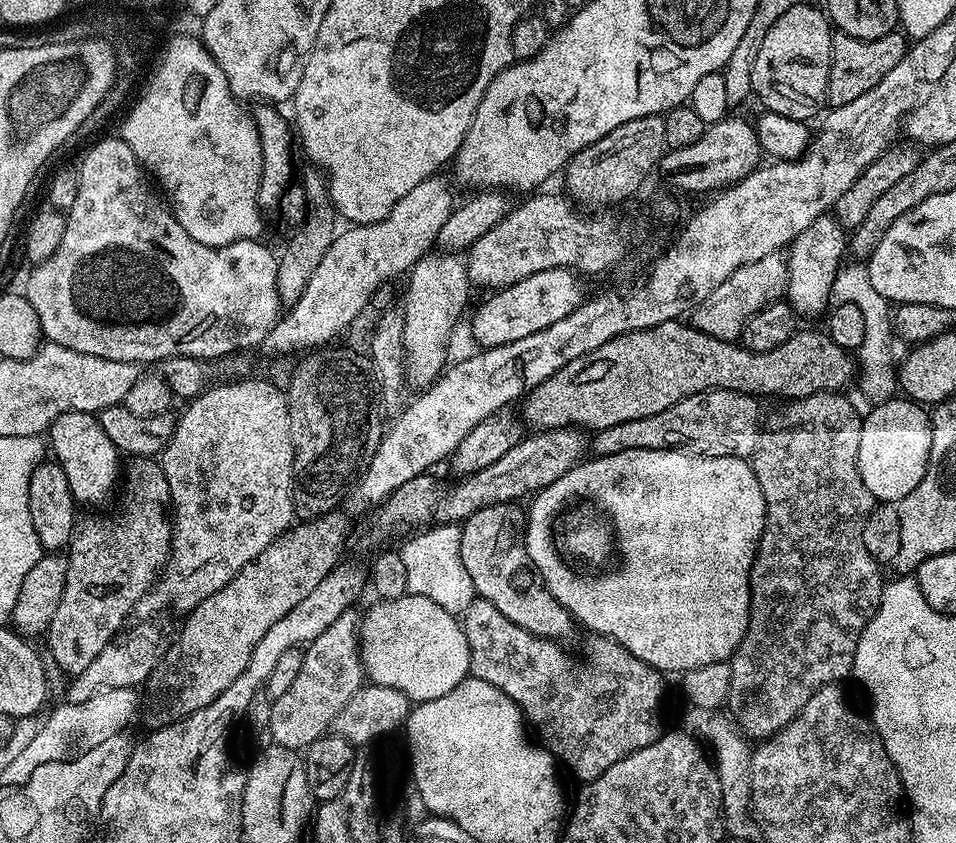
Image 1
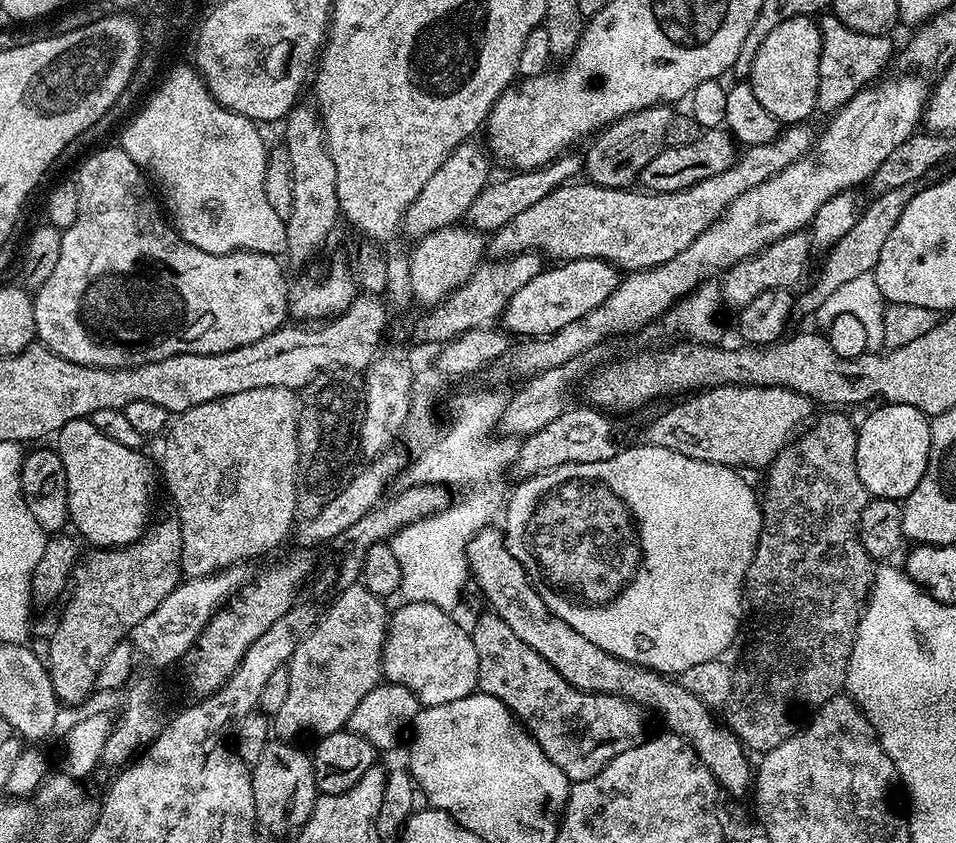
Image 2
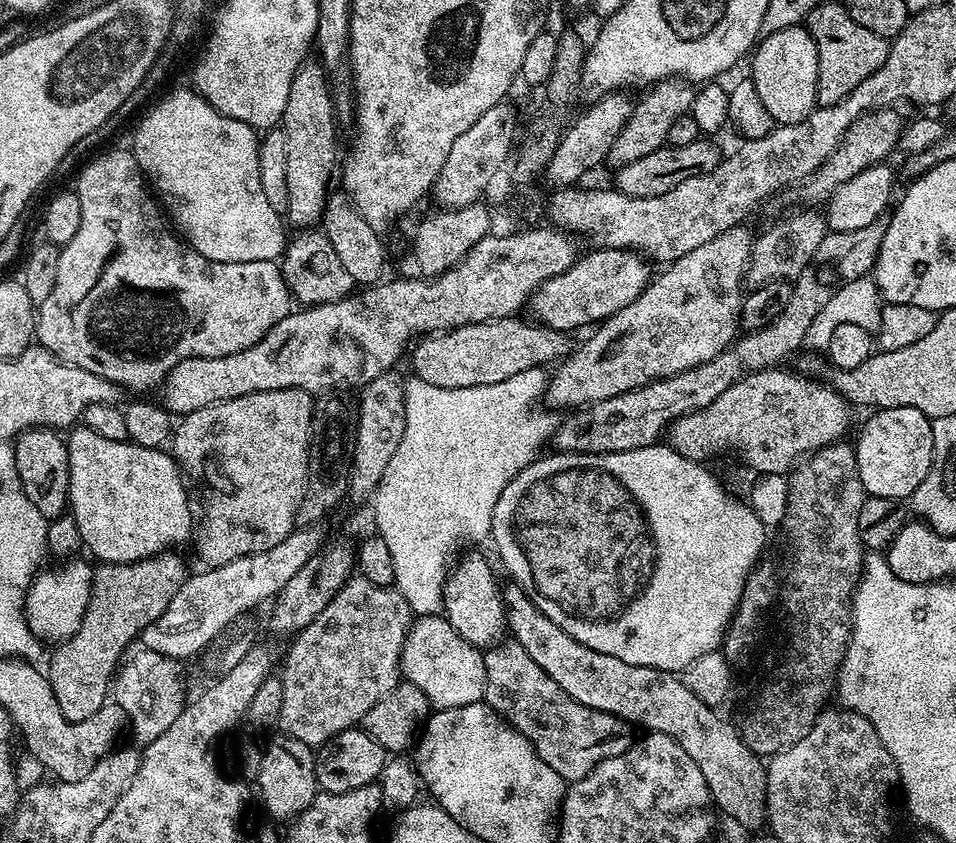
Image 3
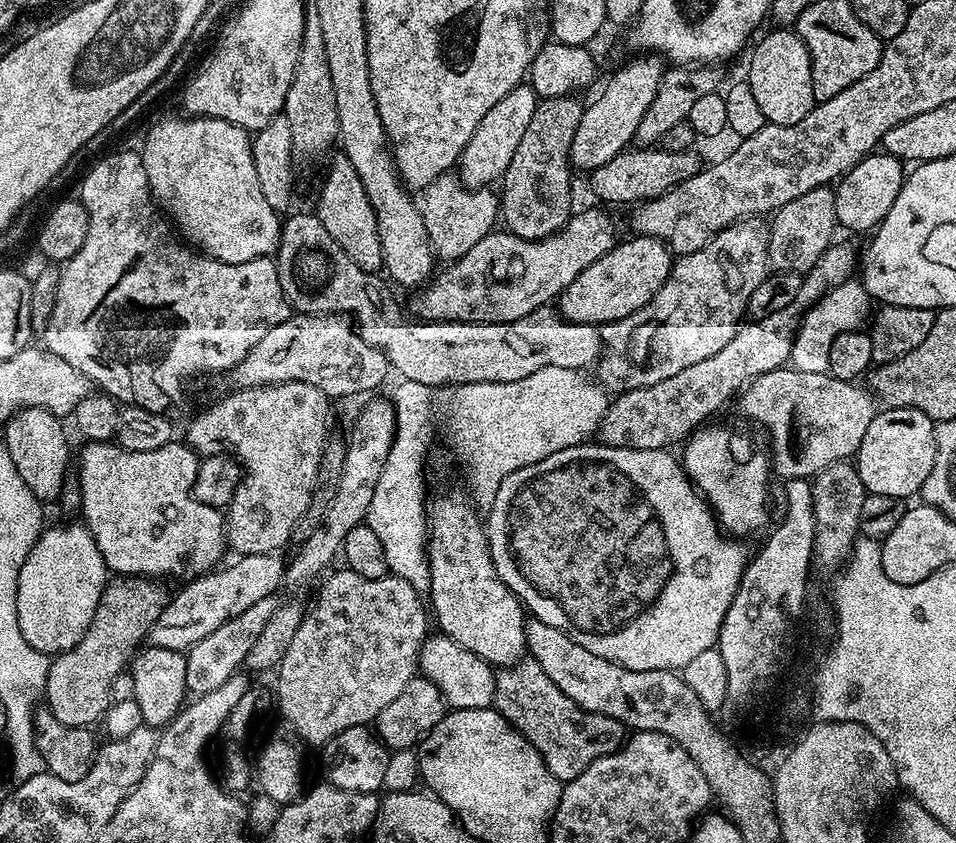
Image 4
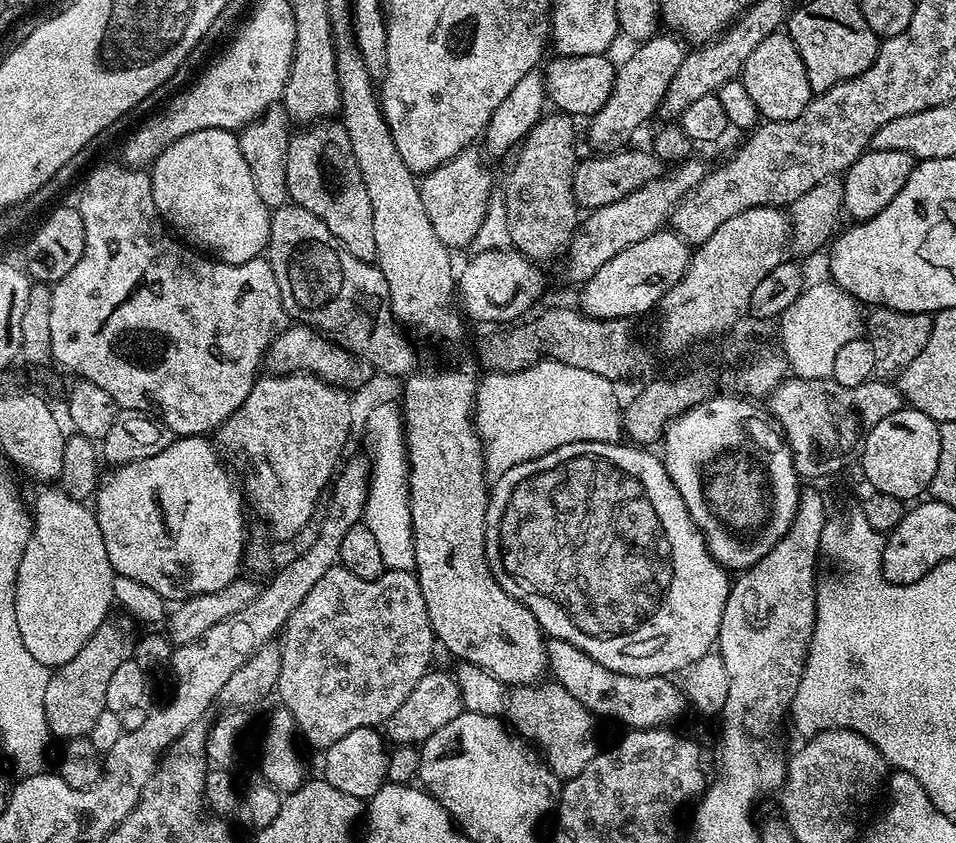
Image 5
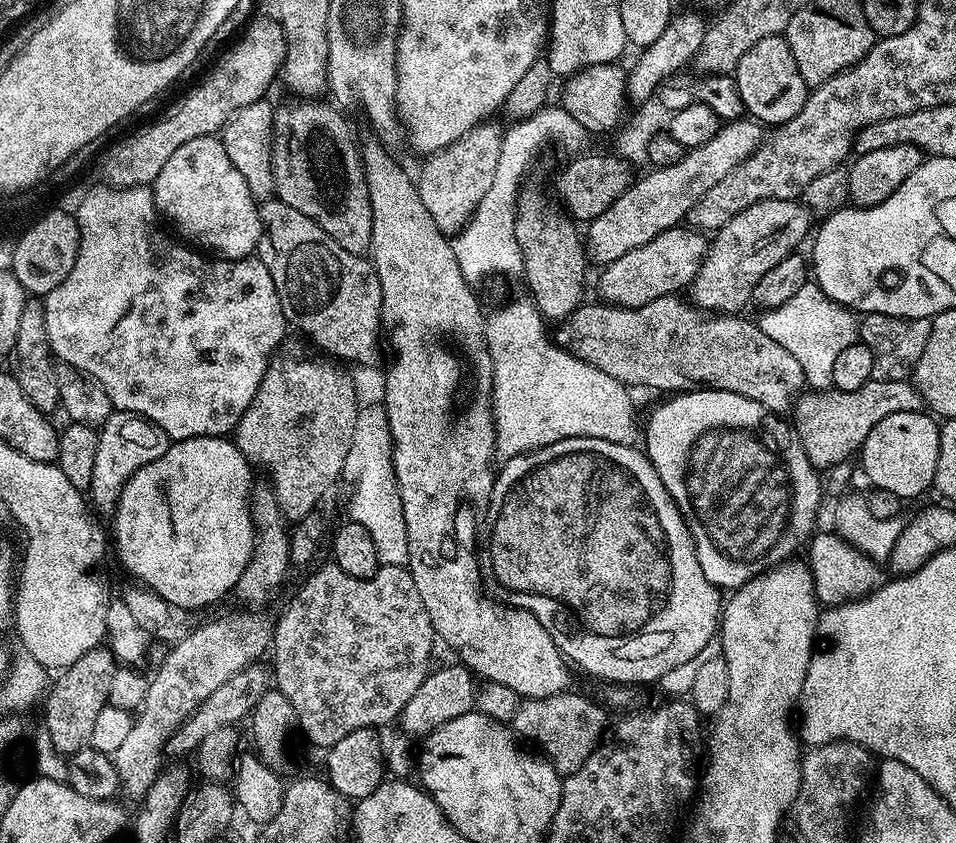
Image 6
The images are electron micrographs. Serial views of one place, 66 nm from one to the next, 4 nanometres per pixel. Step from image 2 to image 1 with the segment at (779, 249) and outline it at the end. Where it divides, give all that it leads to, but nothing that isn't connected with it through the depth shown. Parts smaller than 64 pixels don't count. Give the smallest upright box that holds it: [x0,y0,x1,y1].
[690,251,788,341]

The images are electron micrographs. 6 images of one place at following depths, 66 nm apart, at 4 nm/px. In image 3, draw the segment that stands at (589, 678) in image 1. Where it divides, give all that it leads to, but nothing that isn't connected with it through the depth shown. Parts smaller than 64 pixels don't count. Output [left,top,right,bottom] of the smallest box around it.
[483,638,634,782]

